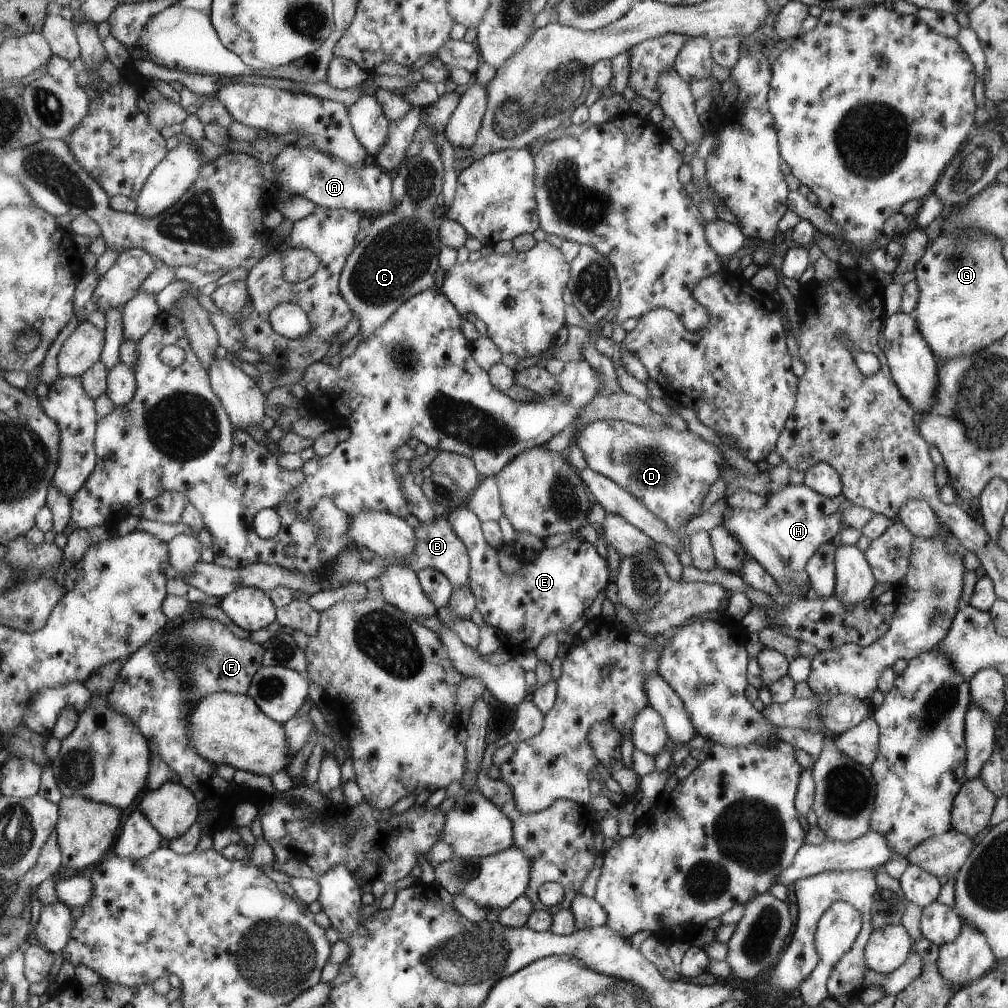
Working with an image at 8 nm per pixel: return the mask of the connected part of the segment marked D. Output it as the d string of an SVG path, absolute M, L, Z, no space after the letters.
M604 419L598 422L589 422L585 426L579 426L574 435L576 444L583 453L588 467L596 473L602 474L618 484L623 490L633 495L651 514L674 531L685 526L697 513L701 501L705 498L709 486L722 476L722 470L726 464L720 450L715 445L705 442L697 434L687 430L651 430L645 426Z

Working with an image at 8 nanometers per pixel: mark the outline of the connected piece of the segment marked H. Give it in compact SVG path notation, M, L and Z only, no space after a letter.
M787 484L783 490L766 498L765 506L755 511L727 507L719 526L775 580L781 592L794 599L799 592L810 588L806 563L815 550L830 542L837 532L848 529L846 523L842 524L842 511L850 503L841 494L829 498L810 490L805 484Z

